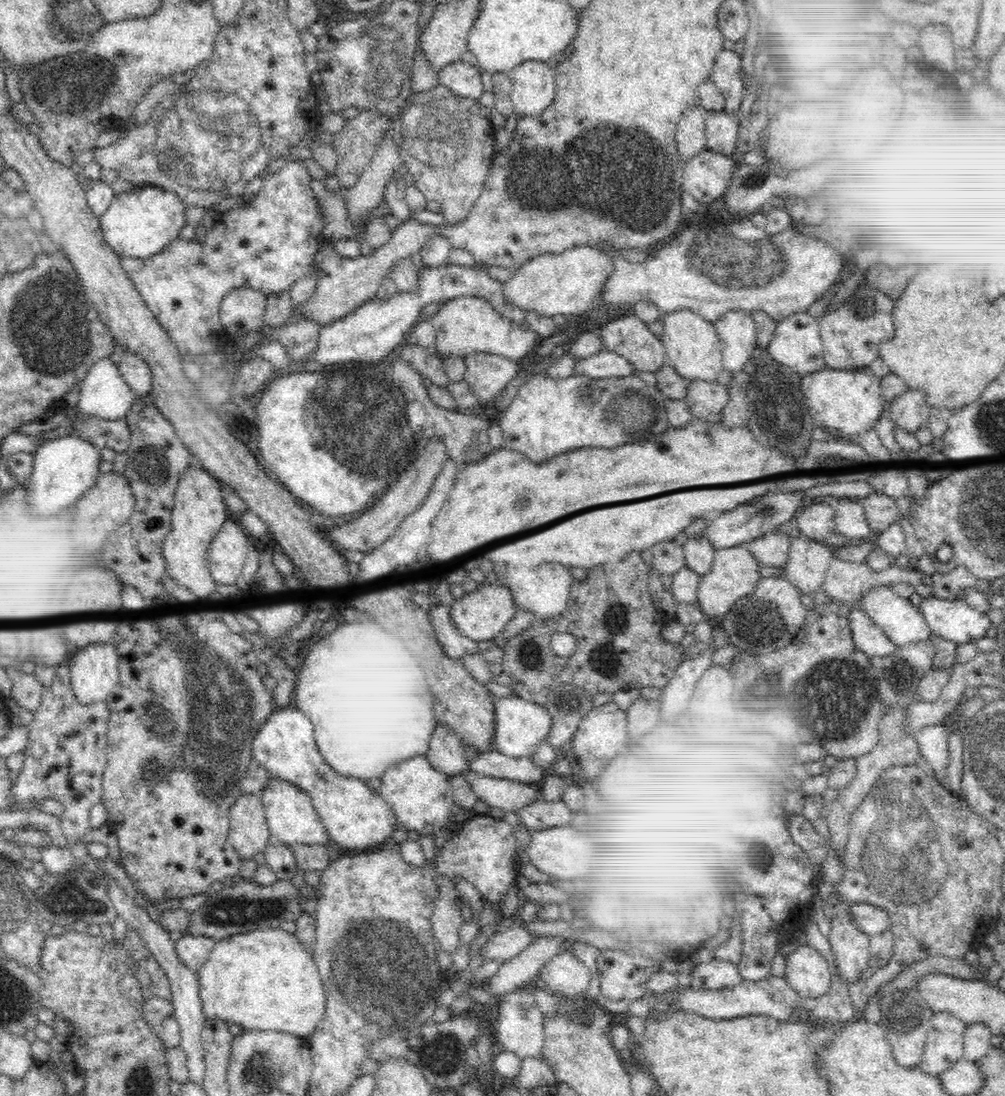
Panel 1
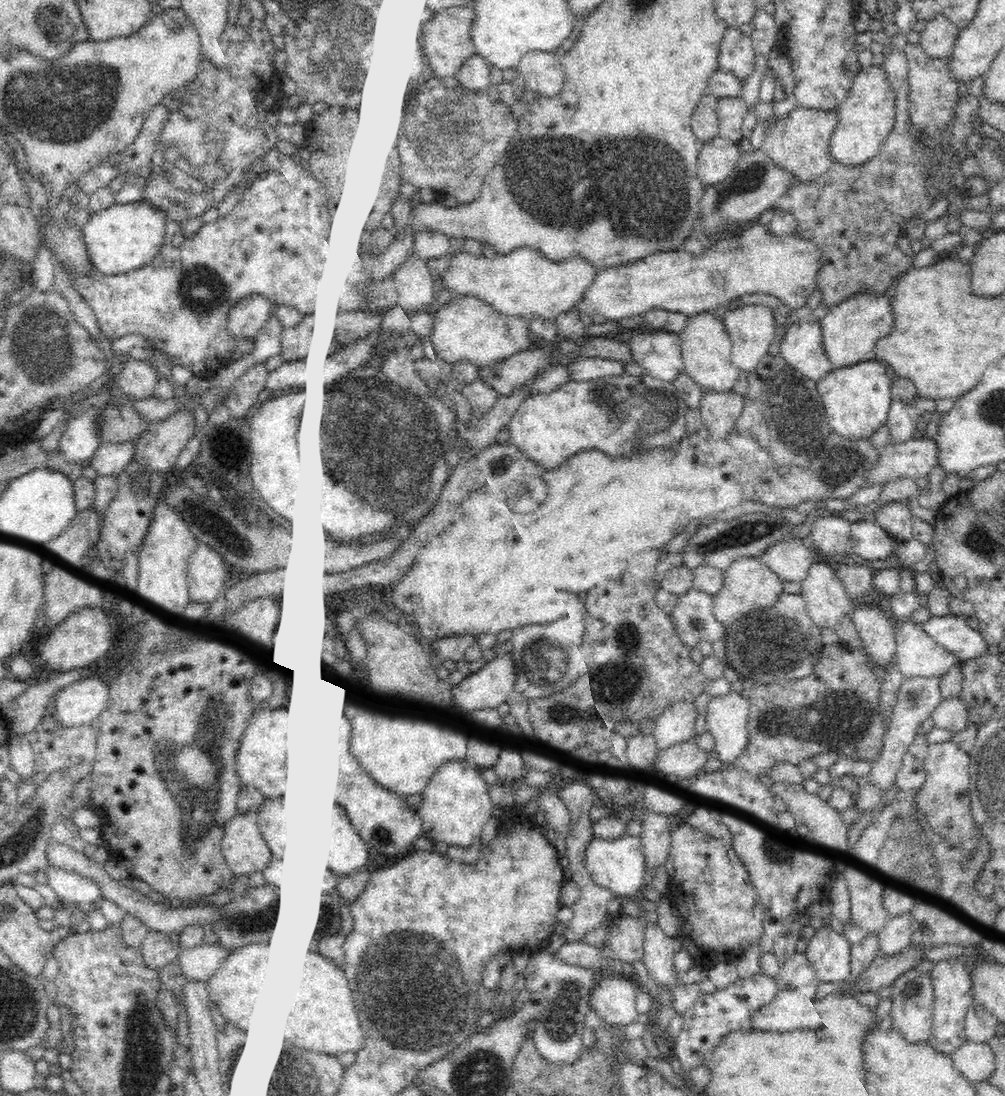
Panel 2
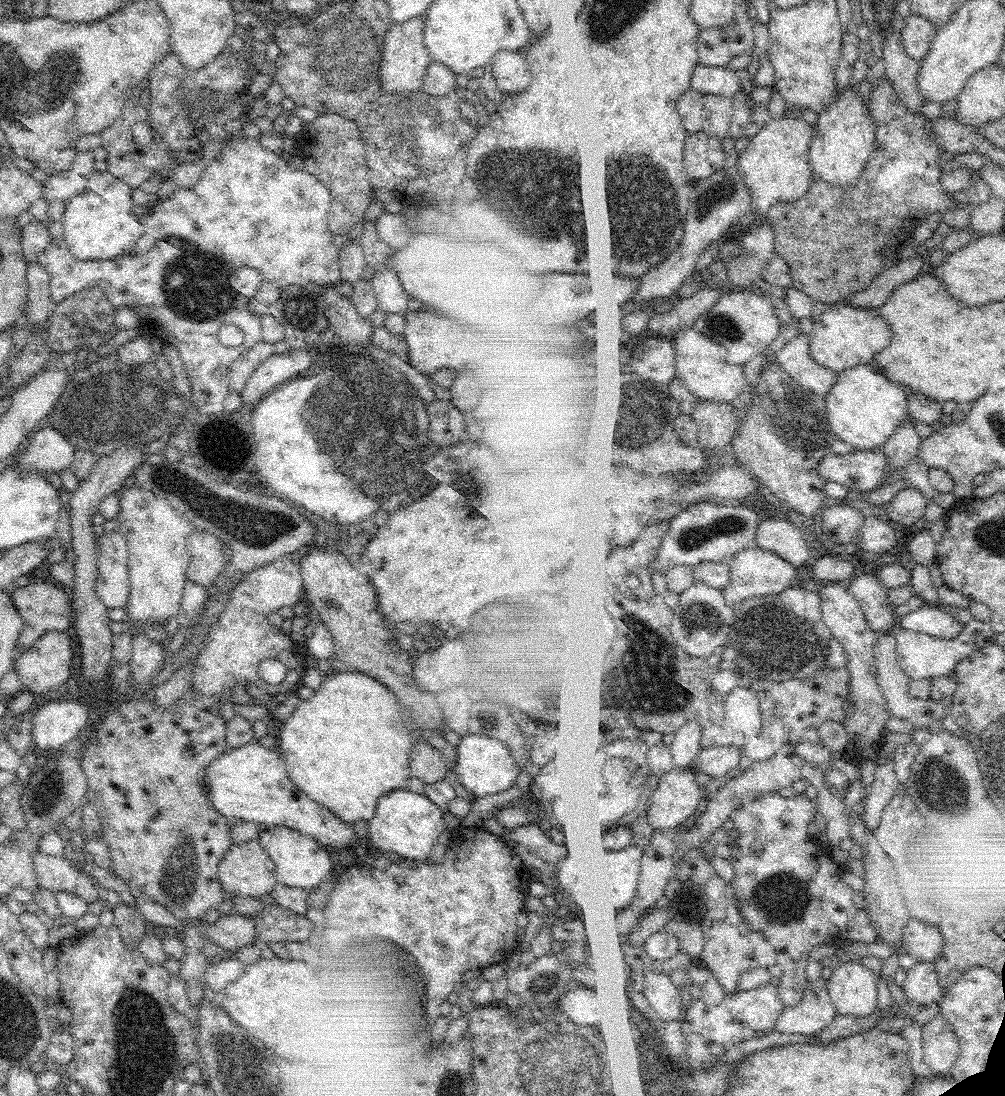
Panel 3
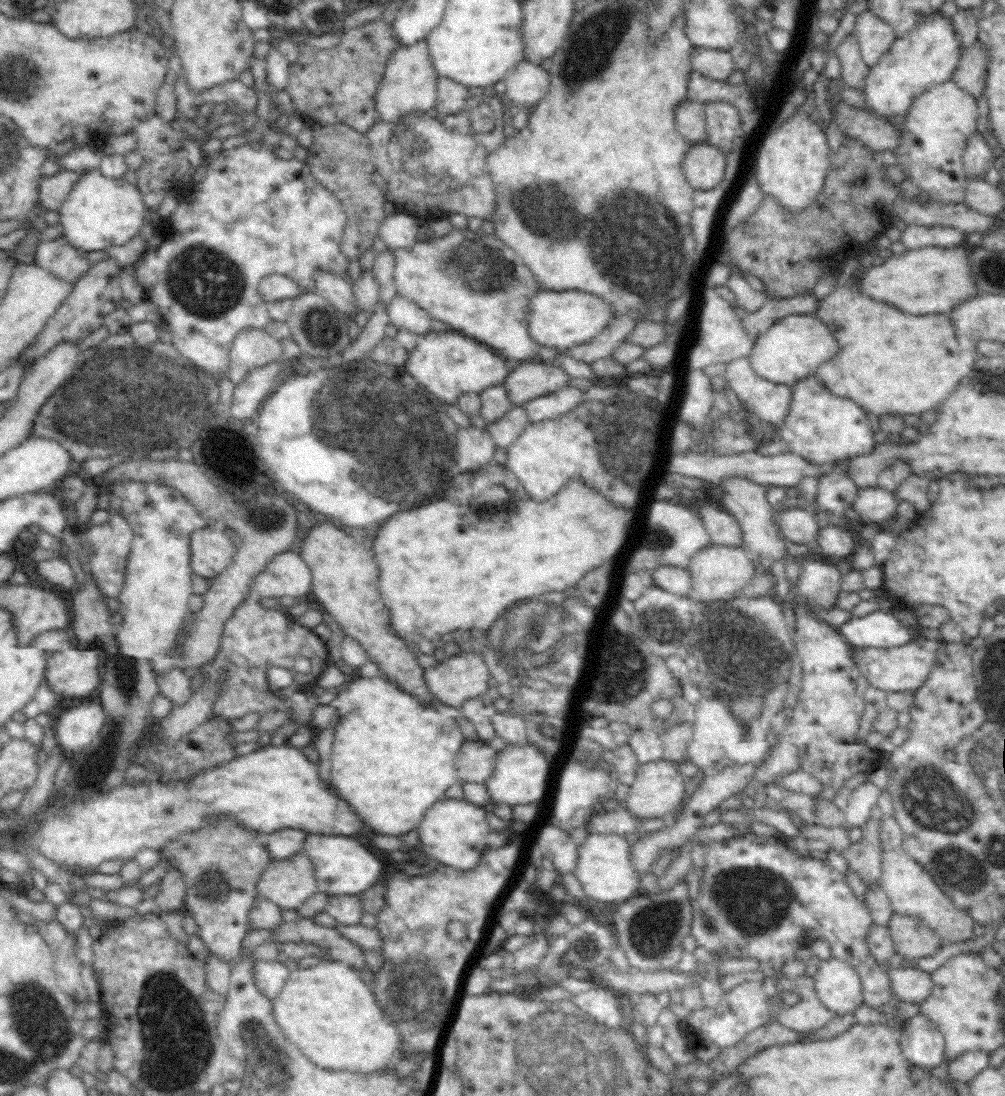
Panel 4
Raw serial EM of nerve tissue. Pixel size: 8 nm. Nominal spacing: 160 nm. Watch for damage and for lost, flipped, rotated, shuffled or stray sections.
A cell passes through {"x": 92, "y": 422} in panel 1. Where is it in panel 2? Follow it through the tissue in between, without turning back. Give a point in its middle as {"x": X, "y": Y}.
{"x": 22, "y": 459}

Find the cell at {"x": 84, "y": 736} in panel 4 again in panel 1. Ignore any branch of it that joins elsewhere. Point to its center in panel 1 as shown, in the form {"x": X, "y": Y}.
{"x": 94, "y": 672}

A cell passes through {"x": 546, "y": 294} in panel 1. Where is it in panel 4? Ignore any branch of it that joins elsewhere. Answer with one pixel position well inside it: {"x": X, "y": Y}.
{"x": 474, "y": 283}

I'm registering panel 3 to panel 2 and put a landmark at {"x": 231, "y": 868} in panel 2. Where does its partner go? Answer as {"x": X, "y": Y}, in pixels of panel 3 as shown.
{"x": 225, "y": 880}

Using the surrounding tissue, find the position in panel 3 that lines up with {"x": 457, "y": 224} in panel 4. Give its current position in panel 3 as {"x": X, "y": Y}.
{"x": 440, "y": 214}

